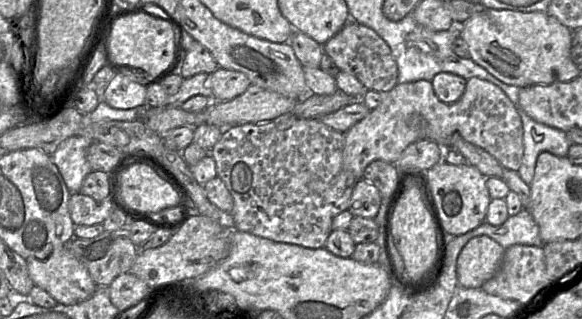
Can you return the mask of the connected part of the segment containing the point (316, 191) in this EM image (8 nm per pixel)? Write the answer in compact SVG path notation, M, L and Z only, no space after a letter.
M292 113L270 122L257 122L224 128L211 154L217 176L233 198L230 212L234 228L277 242L306 248L323 248L332 231L333 218L347 210L357 178L343 164L344 134L322 123L319 118L301 118Z

